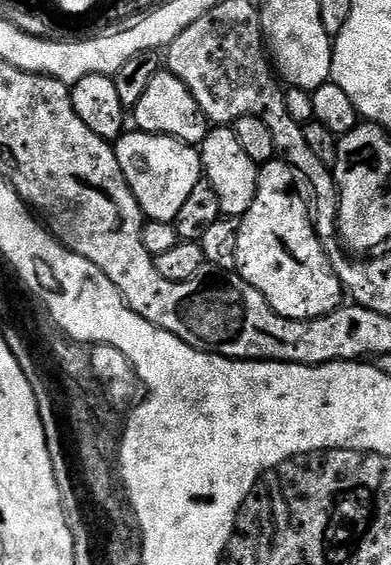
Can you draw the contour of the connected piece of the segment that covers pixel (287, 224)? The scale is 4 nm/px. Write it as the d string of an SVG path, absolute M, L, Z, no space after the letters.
M275 160L265 162L258 172L256 200L252 200L252 208L238 222L240 240L236 244L236 272L243 282L252 284L256 292L264 296L267 306L271 306L276 314L290 319L292 322L308 322L313 319L333 314L343 305L344 291L314 228L311 207L294 191L296 175L286 162Z

